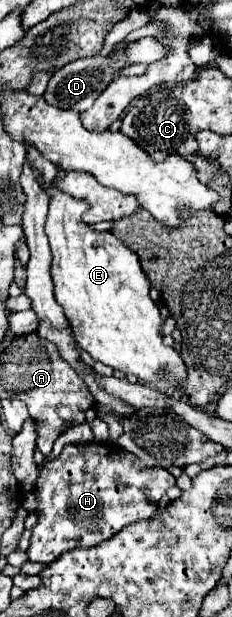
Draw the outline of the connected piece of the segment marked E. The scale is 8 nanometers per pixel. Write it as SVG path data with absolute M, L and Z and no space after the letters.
M54 187L48 191L52 199L46 235L52 251L54 297L64 309L74 339L92 359L112 369L132 373L146 383L160 381L166 393L174 393L188 377L186 367L180 353L174 347L166 347L162 341L162 313L148 295L150 283L140 267L138 255L122 245L110 231L98 233L80 221L82 213L88 209L86 201Z

